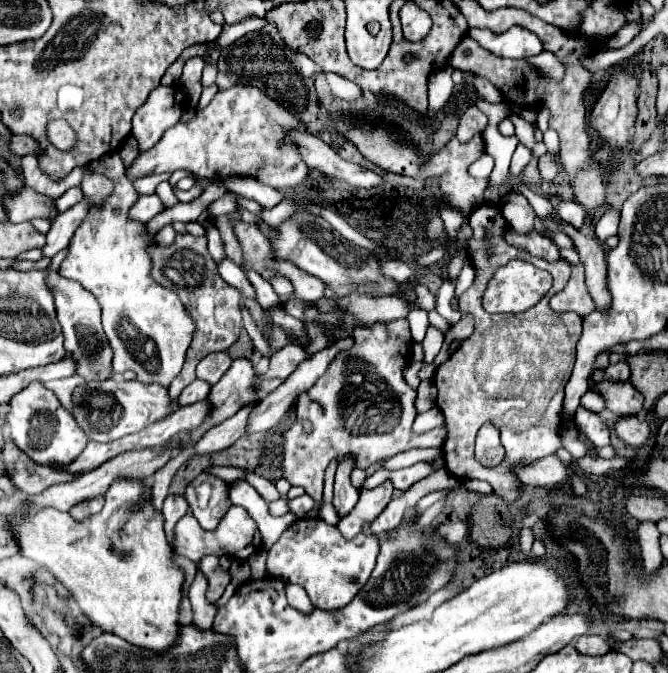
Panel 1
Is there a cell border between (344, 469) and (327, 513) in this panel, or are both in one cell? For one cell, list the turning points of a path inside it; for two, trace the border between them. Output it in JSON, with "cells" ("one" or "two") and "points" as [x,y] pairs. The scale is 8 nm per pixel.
{"cells":"two","points":[[332,503],[334,504],[336,510],[338,511],[338,514],[341,517]]}

